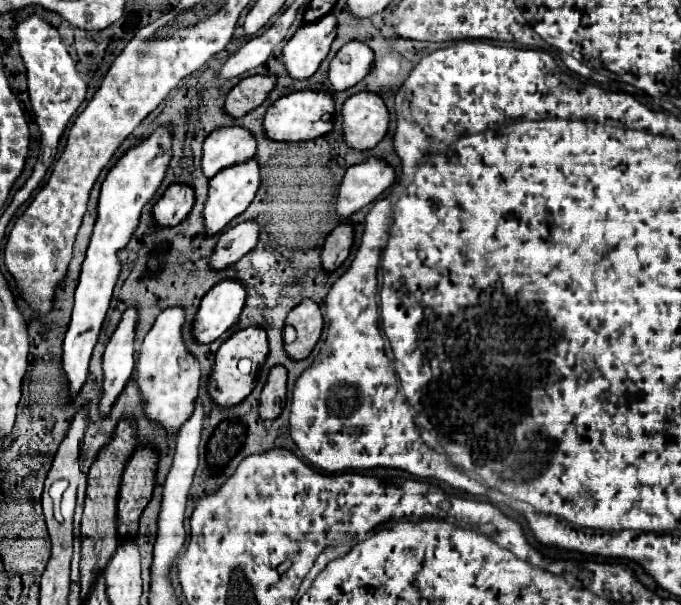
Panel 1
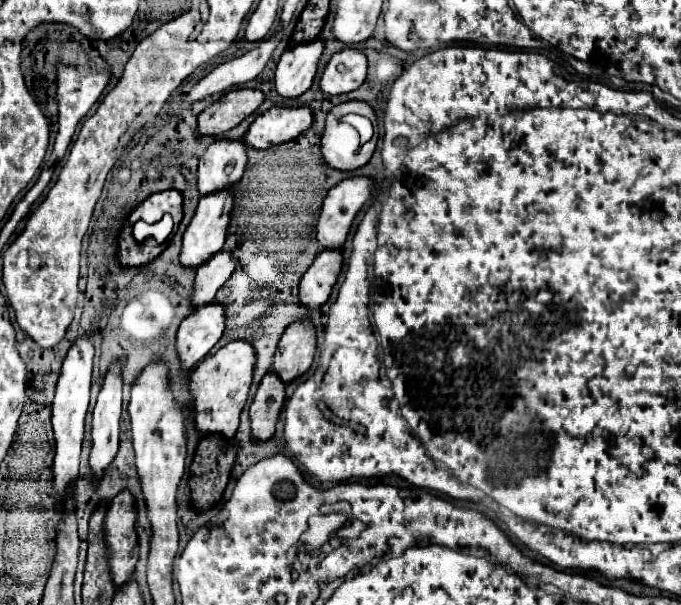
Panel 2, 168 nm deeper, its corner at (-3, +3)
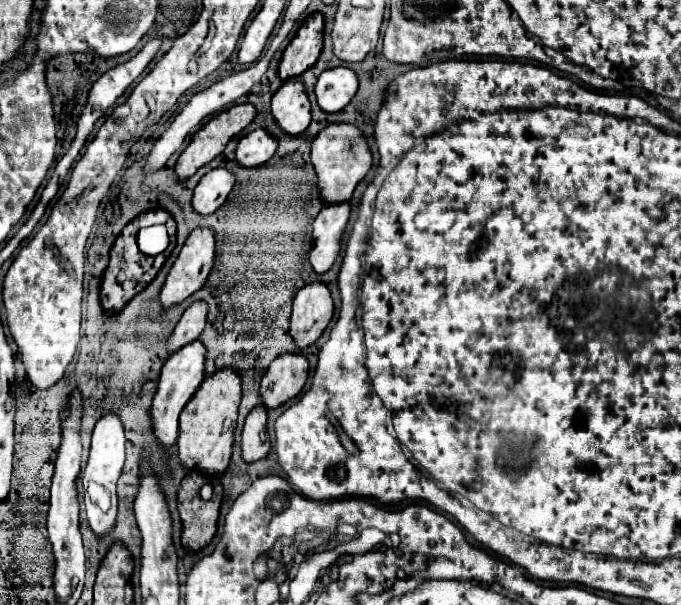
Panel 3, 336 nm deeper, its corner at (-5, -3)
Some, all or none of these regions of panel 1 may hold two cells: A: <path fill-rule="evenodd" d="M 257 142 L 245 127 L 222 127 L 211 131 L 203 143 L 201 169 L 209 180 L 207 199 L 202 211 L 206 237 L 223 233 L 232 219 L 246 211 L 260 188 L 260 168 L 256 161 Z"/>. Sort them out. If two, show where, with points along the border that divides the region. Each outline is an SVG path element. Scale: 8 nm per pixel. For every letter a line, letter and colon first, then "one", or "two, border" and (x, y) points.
A: two, border (254, 158), (252, 157), (243, 163), (233, 164), (230, 167), (224, 168), (209, 180)

